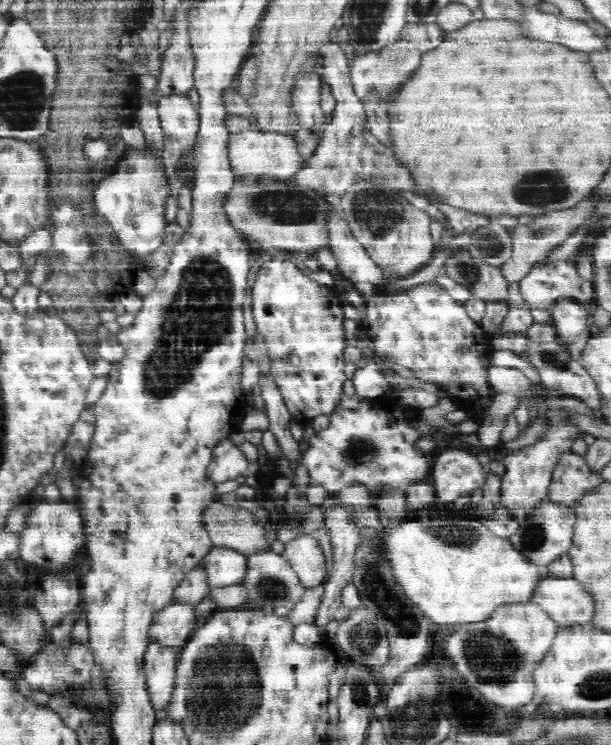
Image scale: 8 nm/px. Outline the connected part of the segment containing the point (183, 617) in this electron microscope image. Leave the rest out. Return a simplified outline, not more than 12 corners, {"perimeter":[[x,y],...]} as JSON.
{"perimeter":[[172,601],[156,611],[149,644],[183,647],[194,609]]}

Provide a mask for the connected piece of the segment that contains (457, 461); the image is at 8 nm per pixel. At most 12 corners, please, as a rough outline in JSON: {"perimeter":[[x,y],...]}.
{"perimeter":[[449,449],[429,473],[438,502],[453,504],[485,482],[471,449]]}

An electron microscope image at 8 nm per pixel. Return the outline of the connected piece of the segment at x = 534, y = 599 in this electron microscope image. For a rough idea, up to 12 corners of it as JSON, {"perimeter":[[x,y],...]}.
{"perimeter":[[544,573],[530,602],[559,627],[585,625],[592,598],[574,578]]}

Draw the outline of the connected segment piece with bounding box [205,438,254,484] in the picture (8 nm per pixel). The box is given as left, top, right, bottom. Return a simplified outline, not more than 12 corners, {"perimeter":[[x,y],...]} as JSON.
{"perimeter":[[230,439],[206,466],[214,484],[246,474],[254,463]]}

